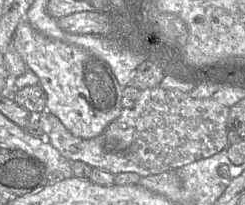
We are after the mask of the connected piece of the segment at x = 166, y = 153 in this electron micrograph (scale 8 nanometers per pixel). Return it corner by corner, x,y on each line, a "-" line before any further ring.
158,86
142,90
133,108
122,108
119,116
100,135
91,139
75,137
50,112
45,111
39,116
48,142
70,162
82,161
92,168
108,171
113,175
133,172
141,177
147,177
176,170
227,149
229,145
227,136
229,109
213,99
196,99
189,93
175,89
163,89

